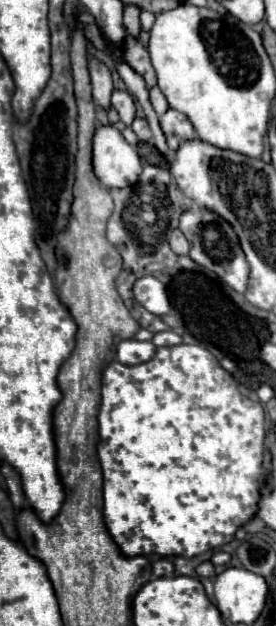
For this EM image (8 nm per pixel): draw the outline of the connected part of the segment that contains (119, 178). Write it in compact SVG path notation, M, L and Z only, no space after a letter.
M100 125L96 129L92 165L104 187L130 187L142 171L136 147L114 125Z

